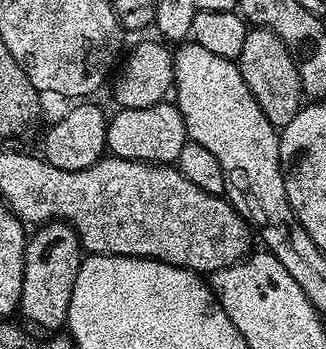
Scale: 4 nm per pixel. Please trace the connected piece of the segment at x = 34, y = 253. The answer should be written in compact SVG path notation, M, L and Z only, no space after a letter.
M51 221L44 225L36 226L28 234L26 243L25 243L25 262L23 263L23 291L21 292L21 300L19 302L19 313L20 316L25 316L27 320L30 321L31 324L34 325L37 329L53 329L49 331L57 331L57 329L66 324L69 320L69 304L71 303L71 291L75 287L75 275L79 275L79 267L81 266L81 262L83 260L83 250L81 248L81 240L77 238L77 232L71 228L65 221Z

